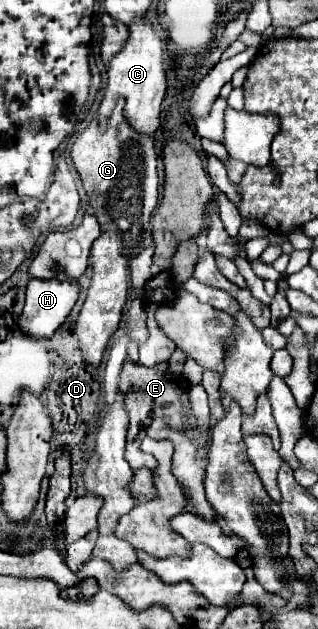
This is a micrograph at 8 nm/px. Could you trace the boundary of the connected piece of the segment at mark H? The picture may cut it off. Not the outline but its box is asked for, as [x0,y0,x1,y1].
[19,280,79,338]

